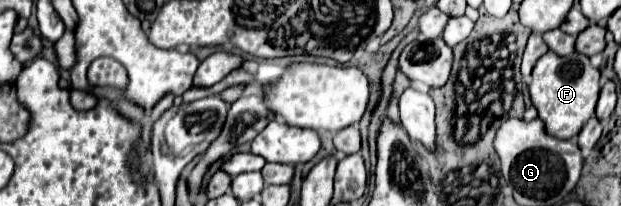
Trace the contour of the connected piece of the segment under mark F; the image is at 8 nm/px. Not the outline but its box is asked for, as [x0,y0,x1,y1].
[529,50,599,138]

